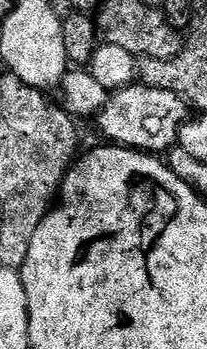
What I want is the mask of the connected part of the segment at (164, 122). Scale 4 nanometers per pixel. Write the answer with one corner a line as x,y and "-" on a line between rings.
135,84
113,91
106,99
105,108
97,114
96,122
106,137
103,139
109,143
158,156
178,145
178,133
187,118
188,107
180,96
164,92
160,88

